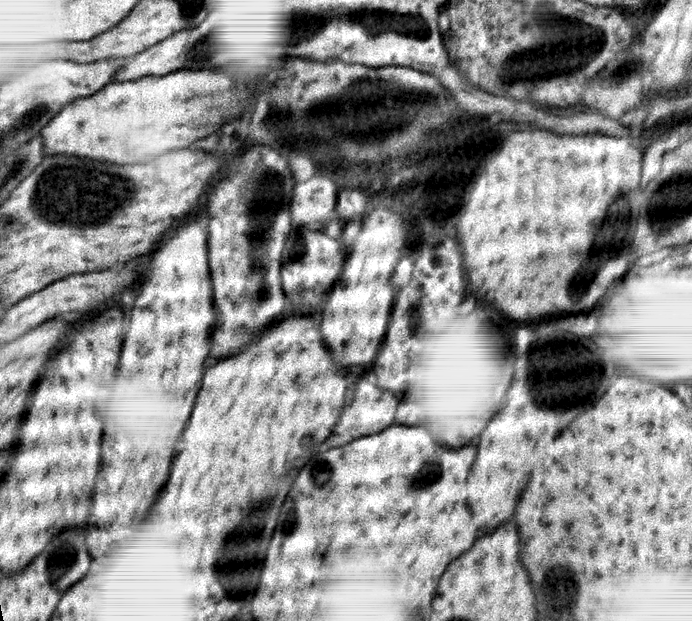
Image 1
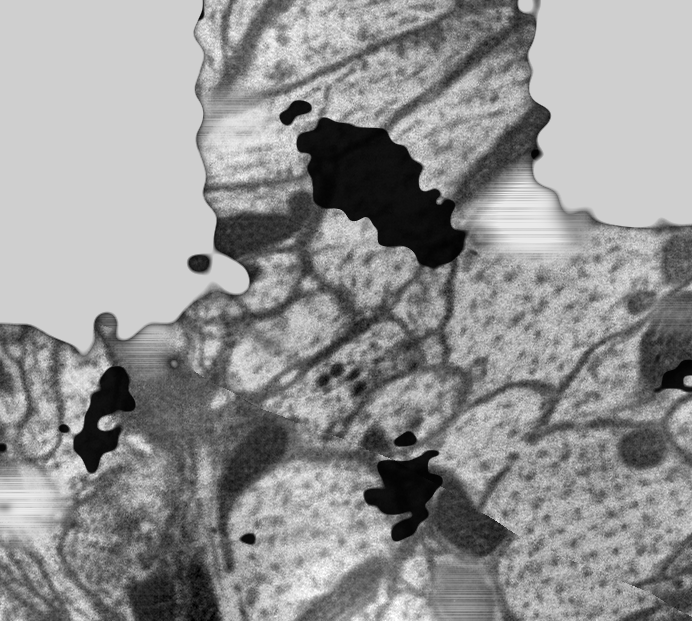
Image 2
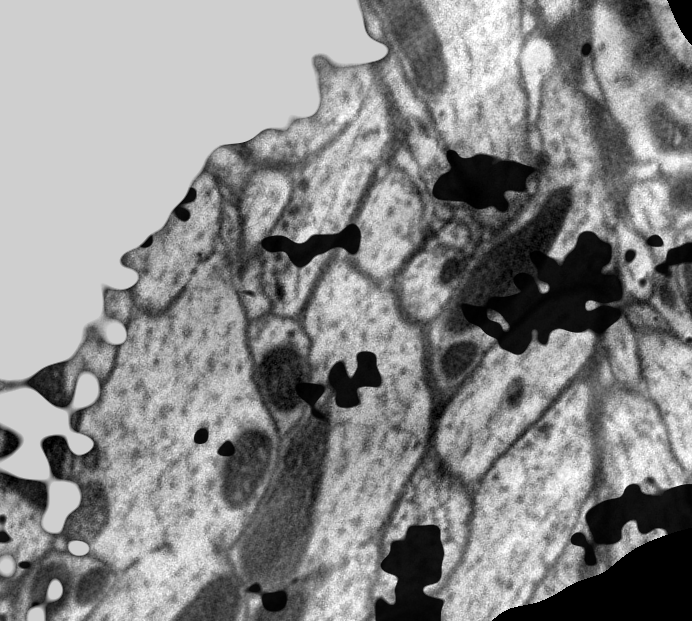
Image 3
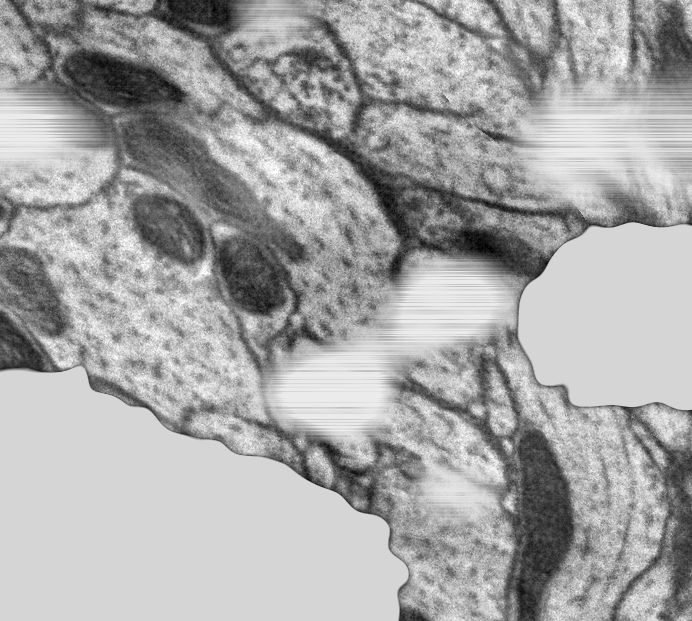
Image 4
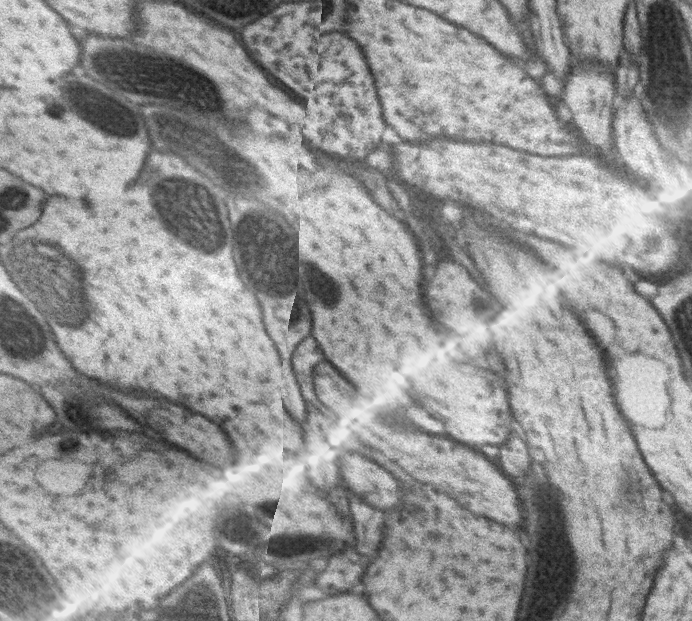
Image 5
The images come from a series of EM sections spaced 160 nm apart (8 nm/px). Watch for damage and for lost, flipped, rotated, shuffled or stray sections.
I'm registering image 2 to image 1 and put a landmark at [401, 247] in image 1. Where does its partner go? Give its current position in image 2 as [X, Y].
[281, 372]

